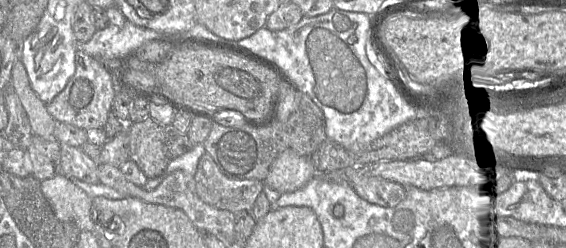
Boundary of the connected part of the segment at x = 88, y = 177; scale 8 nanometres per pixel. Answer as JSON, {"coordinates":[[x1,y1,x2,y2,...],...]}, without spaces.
{"coordinates":[[60,144,61,174,88,184,100,183,98,163,83,152,81,147]]}

